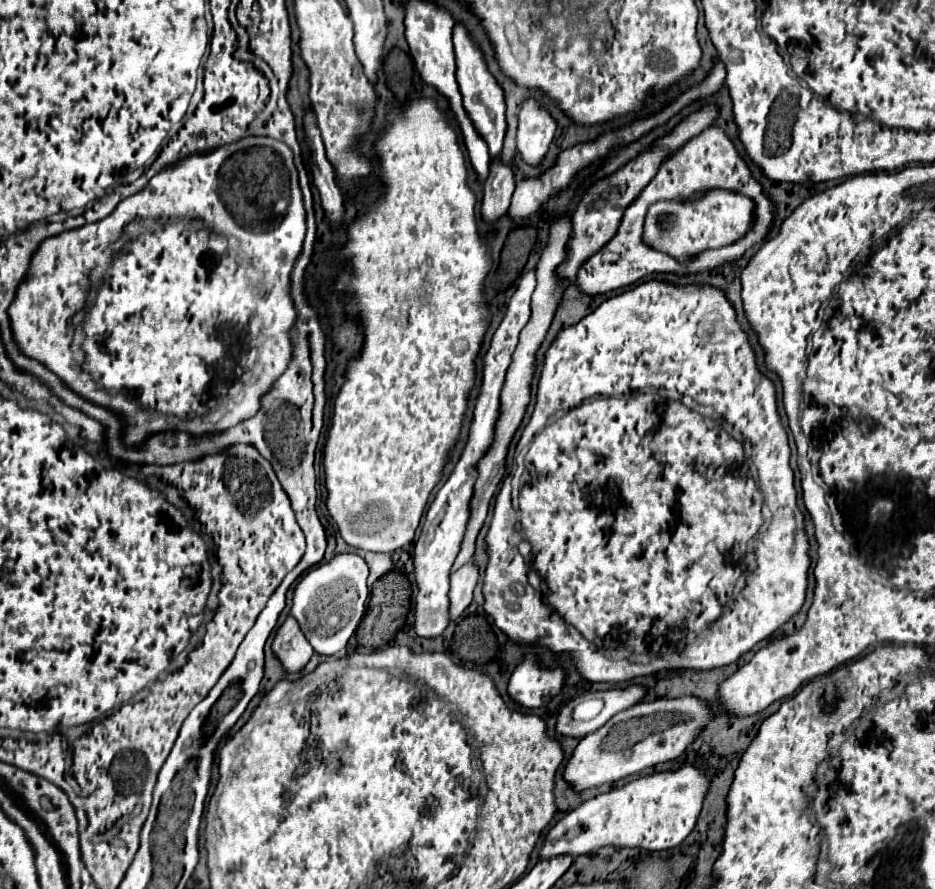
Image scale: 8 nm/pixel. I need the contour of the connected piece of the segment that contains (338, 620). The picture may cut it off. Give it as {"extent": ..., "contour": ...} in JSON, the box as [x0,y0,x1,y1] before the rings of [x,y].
{"extent":[290,553,370,657],"contour":[[[344,553],[336,555],[332,561],[324,565],[312,567],[296,585],[290,615],[298,621],[314,653],[332,657],[346,647],[348,639],[356,631],[366,611],[366,601],[370,595],[366,579],[368,579],[366,561],[360,555]]]}

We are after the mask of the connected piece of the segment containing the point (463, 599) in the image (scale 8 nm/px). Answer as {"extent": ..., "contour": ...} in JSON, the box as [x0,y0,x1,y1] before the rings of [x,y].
{"extent":[450,563,478,621],"contour":[[[470,563],[464,565],[464,569],[458,569],[452,575],[452,583],[450,583],[450,621],[458,619],[462,615],[462,611],[470,605],[472,601],[472,591],[476,587],[478,581],[478,569]]]}

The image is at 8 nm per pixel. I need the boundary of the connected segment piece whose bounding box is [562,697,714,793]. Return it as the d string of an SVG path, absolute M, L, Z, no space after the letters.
M698 697L656 699L650 703L638 703L616 713L606 725L582 737L574 747L572 757L568 759L562 777L576 793L580 793L604 783L616 783L658 763L672 761L684 753L684 749L696 739L700 729L712 717L712 705L700 701Z

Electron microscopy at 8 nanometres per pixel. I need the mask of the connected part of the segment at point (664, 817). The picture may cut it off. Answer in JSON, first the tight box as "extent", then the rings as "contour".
{"extent":[538,767,708,859],"contour":[[[682,767],[678,771],[668,771],[668,773],[654,773],[636,781],[630,781],[624,787],[612,789],[604,795],[598,795],[590,801],[584,801],[580,807],[576,807],[570,815],[562,817],[548,833],[546,839],[542,841],[540,855],[538,859],[552,859],[552,857],[562,857],[562,855],[582,855],[590,853],[598,847],[604,845],[618,845],[618,847],[642,847],[648,851],[664,851],[680,845],[688,833],[694,829],[696,819],[700,815],[700,807],[704,801],[704,793],[708,791],[708,779],[704,773],[696,767]]]}

